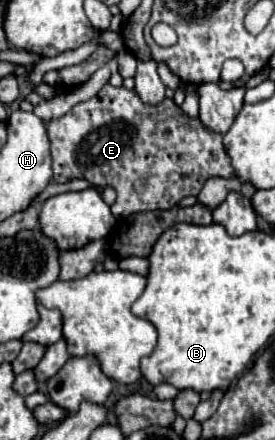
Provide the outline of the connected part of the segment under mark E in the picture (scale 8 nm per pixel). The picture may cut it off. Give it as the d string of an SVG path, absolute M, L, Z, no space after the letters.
M106 84L94 98L76 104L68 114L60 116L58 120L50 120L46 128L54 172L52 180L70 182L74 178L84 178L100 188L112 186L118 194L112 206L112 214L116 218L124 218L144 210L174 208L182 200L182 196L196 196L208 178L234 176L230 158L222 146L222 134L210 132L204 128L204 124L200 124L198 118L186 116L180 106L174 104L174 100L166 98L158 106L148 106L136 96L136 92L126 90L124 86L114 88L112 84Z

